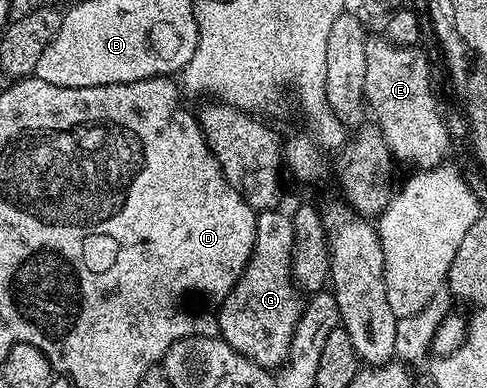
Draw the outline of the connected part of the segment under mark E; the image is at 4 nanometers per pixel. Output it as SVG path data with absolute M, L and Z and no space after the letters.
M379 35L379 37L372 36L370 40L368 40L367 46L365 47L366 70L364 95L370 112L375 112L376 122L374 121L374 124L377 126L379 132L382 133L383 138L389 147L389 151L391 152L392 158L394 158L396 162L404 161L407 165L415 165L413 167L416 170L432 169L435 166L442 166L444 162L448 160L446 159L447 152L451 149L451 137L447 134L447 125L443 122L442 115L439 114L439 101L435 98L434 87L431 86L431 65L427 62L427 57L421 50L422 48L412 47L409 45L394 45L392 41L387 40L386 36L383 35Z

